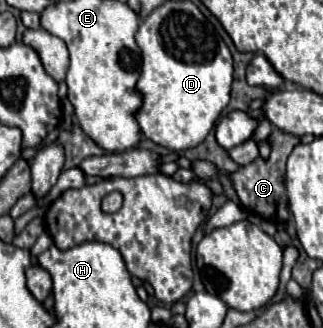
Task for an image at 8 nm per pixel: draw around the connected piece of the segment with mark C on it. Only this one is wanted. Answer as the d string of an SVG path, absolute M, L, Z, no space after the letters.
M273 130L269 136L269 144L271 144L269 158L257 156L251 164L241 166L239 170L229 174L231 184L237 192L243 208L249 214L259 216L261 220L267 220L273 224L285 224L289 220L291 212L289 212L289 202L287 202L287 192L285 192L285 162L297 142L299 142L299 138L295 138L291 134L283 134L281 130Z

